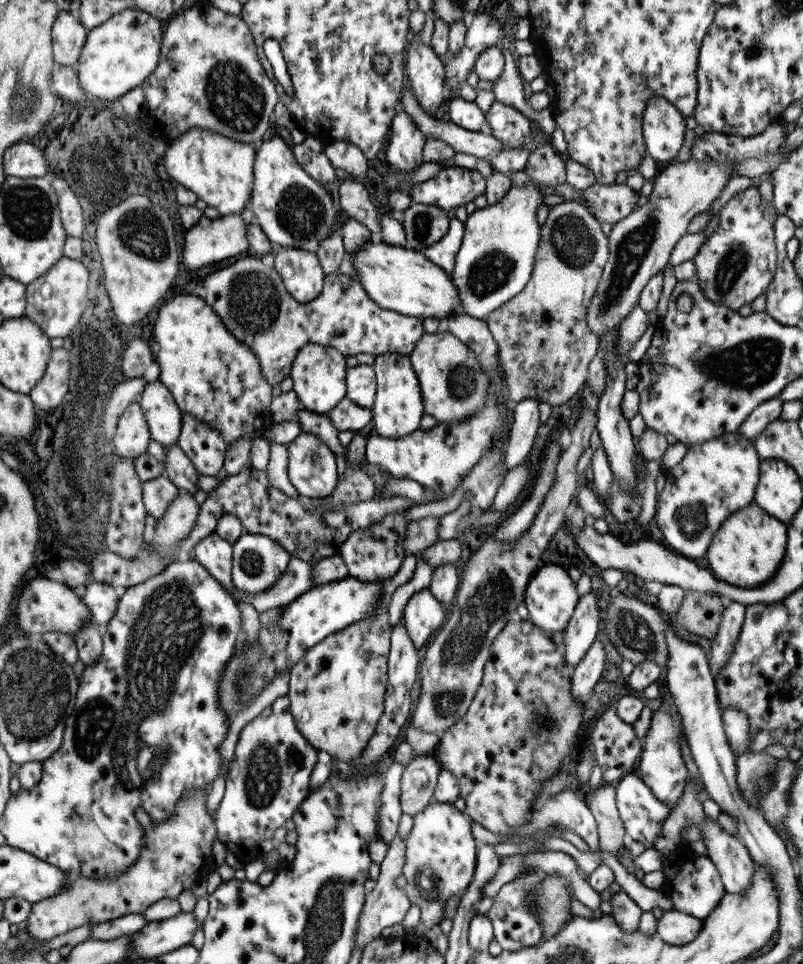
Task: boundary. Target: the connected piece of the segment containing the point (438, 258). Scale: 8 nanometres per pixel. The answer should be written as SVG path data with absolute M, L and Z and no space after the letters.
M455 217L448 222L447 232L441 236L437 243L431 247L425 248L422 253L429 262L441 268L447 275L453 268L455 254L461 244L464 231L463 222L458 221Z

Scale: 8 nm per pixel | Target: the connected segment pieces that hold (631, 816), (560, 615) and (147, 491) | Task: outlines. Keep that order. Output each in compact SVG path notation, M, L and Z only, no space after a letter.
M634 772L614 784L616 807L627 841L637 840L653 847L663 821L670 813Z
M544 563L535 570L529 580L525 585L523 602L527 614L529 614L529 622L539 628L545 636L551 637L552 634L563 632L579 600L576 585L569 579L565 569Z
M166 477L157 478L140 483L142 490L142 503L147 514L158 519L178 493L176 486Z

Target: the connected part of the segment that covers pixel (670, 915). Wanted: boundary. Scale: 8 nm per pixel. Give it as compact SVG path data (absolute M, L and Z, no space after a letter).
M671 909L661 912L653 931L665 944L684 945L694 939L701 925L702 920Z

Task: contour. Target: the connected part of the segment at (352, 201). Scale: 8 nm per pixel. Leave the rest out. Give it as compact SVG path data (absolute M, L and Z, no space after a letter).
M353 178L341 180L337 190L337 202L343 217L355 217L363 223L374 237L380 232L380 220L375 207L369 201L364 186Z

